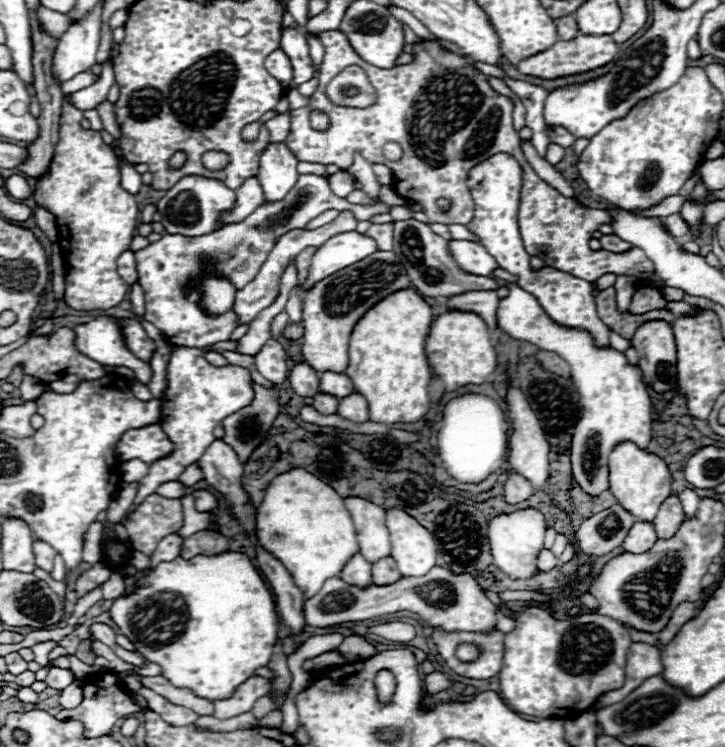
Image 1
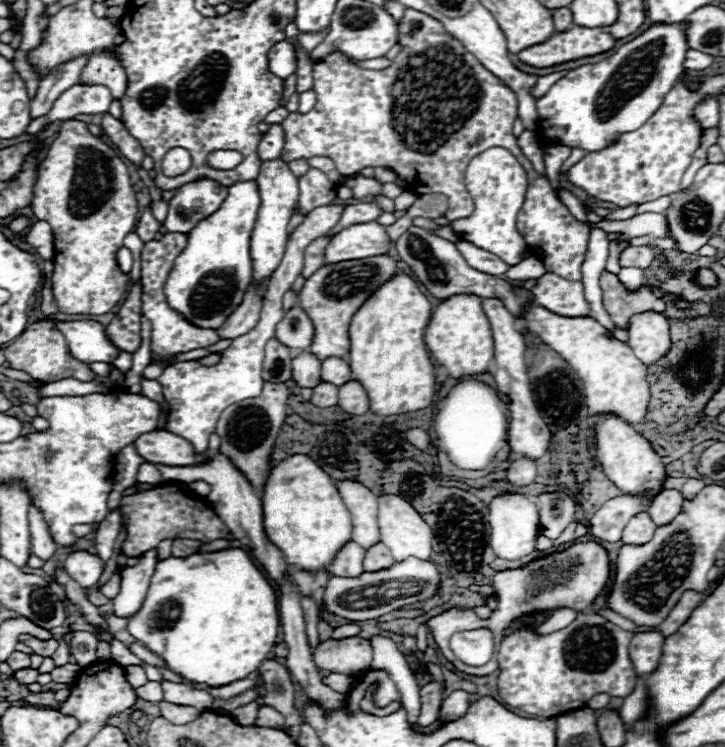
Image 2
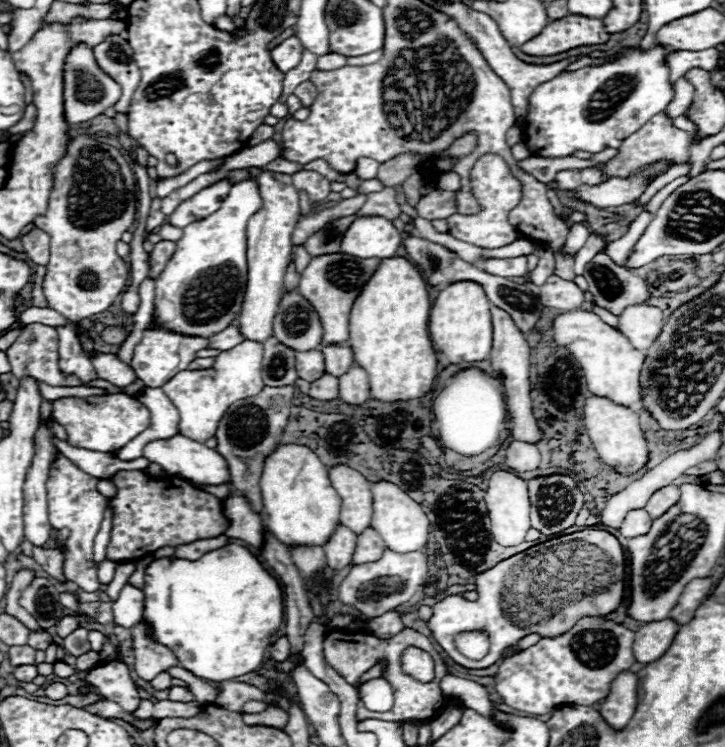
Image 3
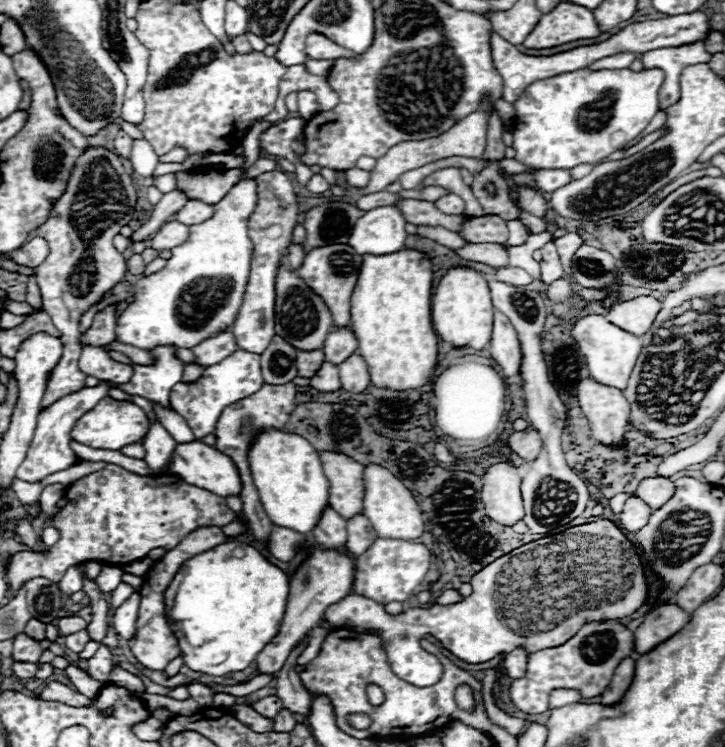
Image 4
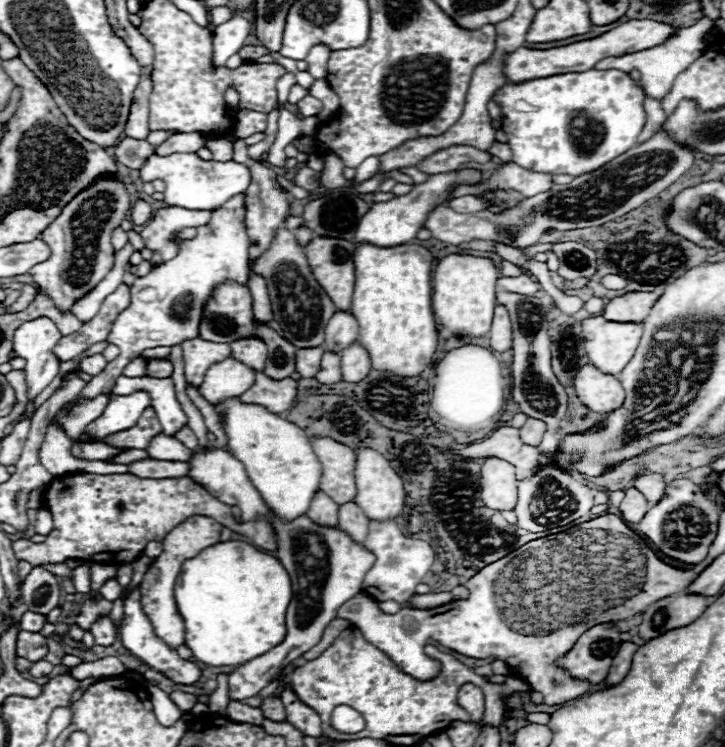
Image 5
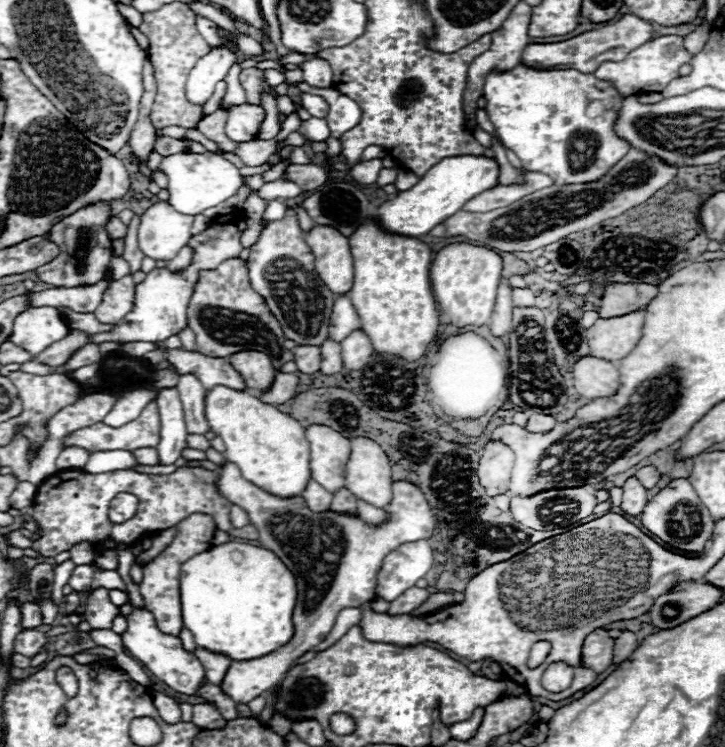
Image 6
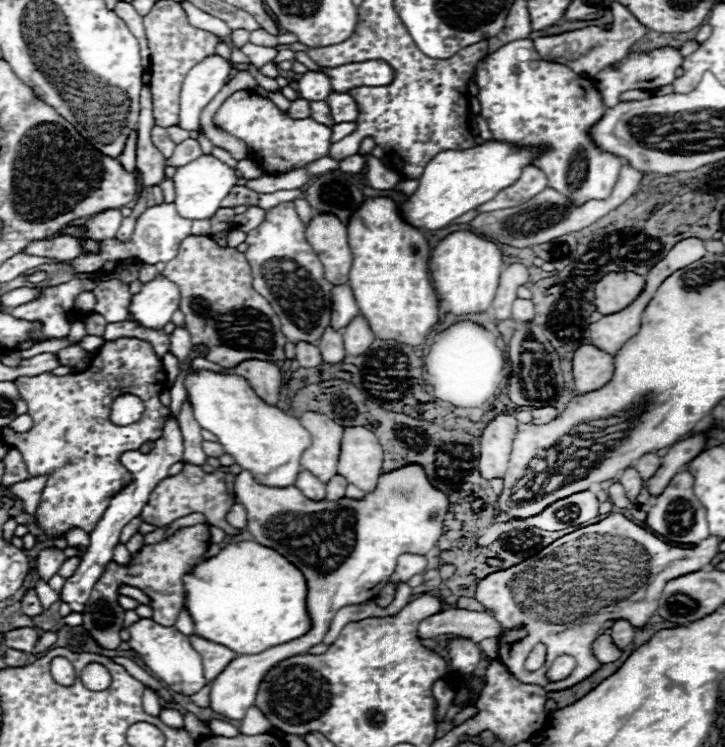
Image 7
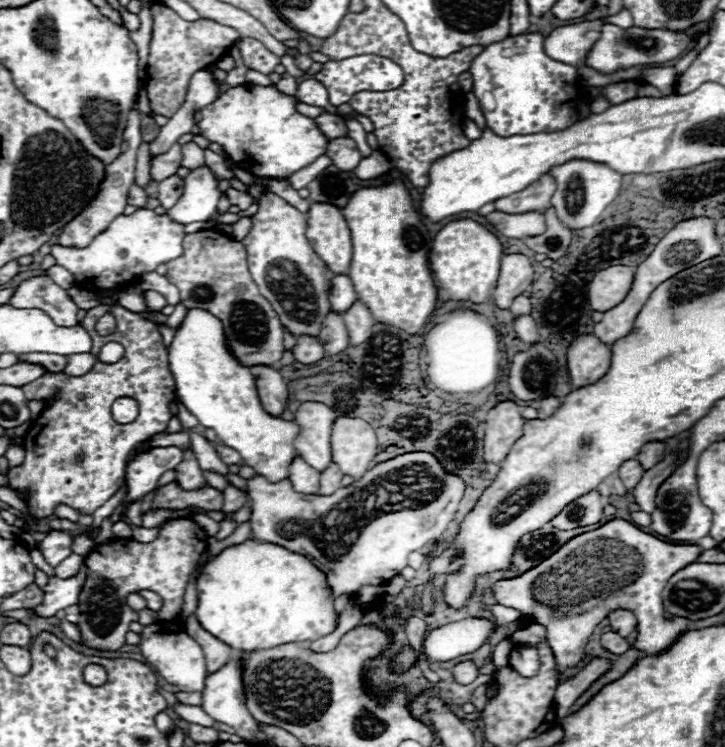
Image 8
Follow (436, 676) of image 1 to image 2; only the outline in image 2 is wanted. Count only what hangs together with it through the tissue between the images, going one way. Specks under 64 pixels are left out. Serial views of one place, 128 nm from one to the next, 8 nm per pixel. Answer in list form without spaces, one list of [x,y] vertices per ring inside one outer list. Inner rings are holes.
[[[428,682],[420,688],[420,716],[418,724],[432,724],[436,712],[442,704],[442,686],[438,682]]]

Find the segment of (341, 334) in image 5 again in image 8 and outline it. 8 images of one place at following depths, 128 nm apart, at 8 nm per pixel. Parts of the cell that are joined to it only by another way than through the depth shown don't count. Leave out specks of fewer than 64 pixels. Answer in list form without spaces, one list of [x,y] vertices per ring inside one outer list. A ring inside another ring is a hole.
[[[334,276],[332,288],[330,288],[330,306],[332,312],[336,314],[344,314],[346,310],[352,308],[352,304],[356,302],[356,290],[352,286],[352,280],[348,276]]]

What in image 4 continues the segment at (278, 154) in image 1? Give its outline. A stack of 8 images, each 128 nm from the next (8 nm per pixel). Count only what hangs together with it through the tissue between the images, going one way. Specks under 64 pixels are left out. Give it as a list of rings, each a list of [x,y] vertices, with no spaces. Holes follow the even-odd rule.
[[[264,172],[256,176],[258,182],[258,210],[248,222],[248,234],[252,240],[252,256],[250,256],[250,276],[246,284],[244,302],[240,306],[238,318],[232,326],[232,334],[240,348],[262,354],[270,344],[274,332],[274,302],[276,302],[276,274],[280,264],[284,262],[288,248],[292,244],[292,230],[298,224],[298,196],[290,178],[280,172]]]

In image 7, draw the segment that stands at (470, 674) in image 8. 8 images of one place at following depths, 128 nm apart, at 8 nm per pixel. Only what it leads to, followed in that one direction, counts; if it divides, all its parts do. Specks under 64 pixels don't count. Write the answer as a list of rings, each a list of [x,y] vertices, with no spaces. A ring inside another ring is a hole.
[[[456,638],[448,646],[450,669],[462,674],[472,674],[480,662],[480,646],[466,638]]]

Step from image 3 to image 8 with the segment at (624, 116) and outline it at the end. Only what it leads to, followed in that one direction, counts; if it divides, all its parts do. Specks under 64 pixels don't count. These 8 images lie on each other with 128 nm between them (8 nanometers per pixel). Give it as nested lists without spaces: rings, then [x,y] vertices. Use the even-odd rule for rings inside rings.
[[[520,34],[490,44],[470,64],[474,96],[478,98],[488,128],[498,136],[558,132],[588,118],[590,106],[584,98],[574,98],[574,72],[574,66],[546,56],[542,34]],[[568,160],[560,166],[550,168],[548,174],[556,182],[556,192],[550,204],[556,210],[556,216],[560,218],[560,222],[572,230],[592,226],[596,218],[602,214],[602,210],[618,196],[622,186],[622,174],[618,174],[606,164],[598,164],[590,160]]]

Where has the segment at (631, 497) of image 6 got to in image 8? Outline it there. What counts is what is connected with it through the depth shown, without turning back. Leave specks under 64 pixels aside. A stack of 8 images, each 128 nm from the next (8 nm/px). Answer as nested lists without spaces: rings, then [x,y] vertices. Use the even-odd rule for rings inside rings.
[[[630,460],[630,462],[624,462],[620,468],[618,468],[618,478],[624,482],[626,490],[634,490],[634,486],[640,482],[644,470],[640,466],[638,460]]]

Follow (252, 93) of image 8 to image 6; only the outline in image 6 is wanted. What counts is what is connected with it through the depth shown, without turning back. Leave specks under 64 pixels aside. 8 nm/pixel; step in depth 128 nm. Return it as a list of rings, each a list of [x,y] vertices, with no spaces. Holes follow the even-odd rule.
[[[242,104],[228,112],[226,122],[226,136],[234,142],[248,142],[254,140],[258,134],[258,128],[264,120],[264,108]],[[310,118],[310,120],[302,122],[298,132],[302,136],[306,136],[308,140],[314,140],[314,142],[322,142],[330,136],[330,128],[328,128],[326,120],[322,120],[322,118]]]

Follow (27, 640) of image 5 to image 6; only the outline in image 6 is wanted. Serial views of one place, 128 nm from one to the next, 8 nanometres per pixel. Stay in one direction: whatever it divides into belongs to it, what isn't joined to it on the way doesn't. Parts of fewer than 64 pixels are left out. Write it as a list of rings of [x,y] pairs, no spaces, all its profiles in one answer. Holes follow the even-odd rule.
[[[22,630],[18,636],[16,636],[16,642],[14,642],[14,650],[18,654],[24,654],[28,658],[36,656],[38,652],[42,652],[48,644],[48,638],[46,634],[38,632],[38,630]]]

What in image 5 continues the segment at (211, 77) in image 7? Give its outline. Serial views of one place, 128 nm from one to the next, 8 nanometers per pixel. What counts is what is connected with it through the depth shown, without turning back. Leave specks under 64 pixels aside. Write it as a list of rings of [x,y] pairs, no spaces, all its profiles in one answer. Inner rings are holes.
[[[232,10],[232,18],[214,28],[214,64],[226,64],[226,60],[244,46],[244,40],[250,32],[252,24],[240,12]]]

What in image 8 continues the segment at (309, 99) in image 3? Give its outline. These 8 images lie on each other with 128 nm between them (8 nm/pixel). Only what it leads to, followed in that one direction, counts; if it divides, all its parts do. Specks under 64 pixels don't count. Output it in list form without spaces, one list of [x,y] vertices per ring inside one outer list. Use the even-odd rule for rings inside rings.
[[[322,112],[318,118],[316,118],[316,124],[320,126],[320,130],[326,134],[328,140],[334,140],[334,138],[340,138],[340,136],[346,136],[346,126],[344,126],[344,120],[336,114],[330,114],[330,112]]]

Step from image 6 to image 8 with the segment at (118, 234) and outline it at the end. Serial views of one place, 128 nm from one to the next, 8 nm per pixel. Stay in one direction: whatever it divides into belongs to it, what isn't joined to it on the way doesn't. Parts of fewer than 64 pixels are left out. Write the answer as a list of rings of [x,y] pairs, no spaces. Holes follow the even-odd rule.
[[[132,110],[128,114],[128,124],[124,130],[124,142],[122,142],[122,152],[120,156],[106,166],[106,182],[102,182],[102,194],[98,194],[98,198],[94,198],[94,202],[90,202],[90,206],[78,214],[78,218],[74,218],[74,222],[68,222],[62,230],[62,234],[58,236],[58,244],[60,246],[78,246],[78,248],[86,248],[98,234],[102,234],[110,222],[122,214],[124,206],[126,206],[126,190],[128,186],[134,184],[134,170],[136,170],[136,152],[142,144],[142,136],[140,136],[140,112]]]

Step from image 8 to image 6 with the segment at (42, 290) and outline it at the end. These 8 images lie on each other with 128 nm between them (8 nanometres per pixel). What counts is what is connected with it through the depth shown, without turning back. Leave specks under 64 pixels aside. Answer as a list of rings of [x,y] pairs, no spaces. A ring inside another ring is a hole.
[[[40,306],[22,312],[14,320],[12,342],[36,358],[42,350],[64,338],[68,332],[70,330],[66,322],[62,322],[62,316],[56,312],[56,308]]]

